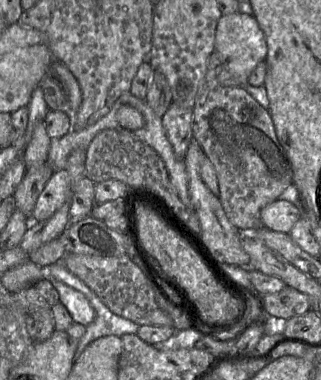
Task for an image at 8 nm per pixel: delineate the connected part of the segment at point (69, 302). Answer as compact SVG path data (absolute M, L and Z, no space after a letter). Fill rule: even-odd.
M41 267L41 268L47 268L46 271L44 271L44 279L49 280L54 286L54 288L57 290L57 292L59 293L59 302L67 308L73 319L73 322L82 324L84 326L88 326L90 323L92 323L93 320L95 319L95 310L92 307L89 300L85 297L85 295L73 289L72 287L67 286L61 281L54 279L49 274L49 267Z

